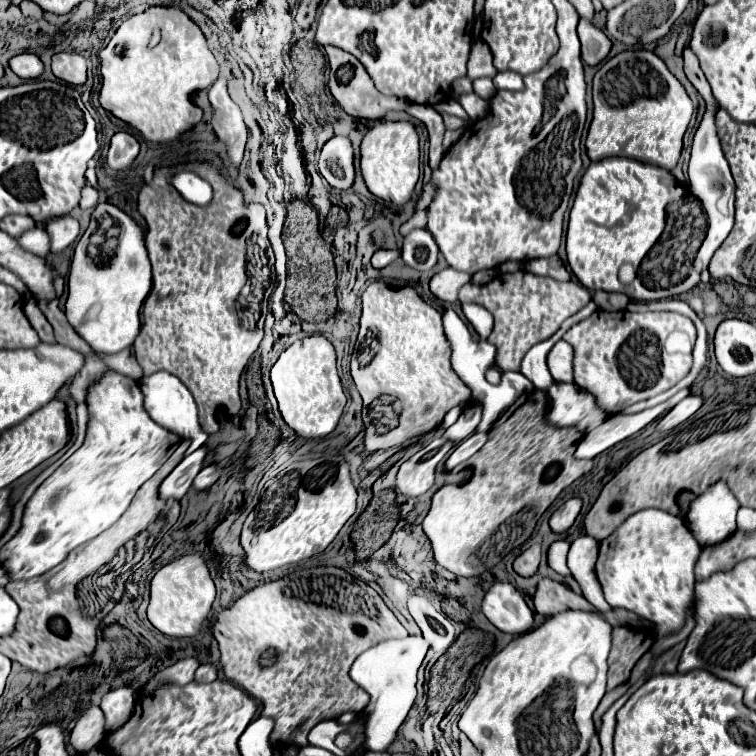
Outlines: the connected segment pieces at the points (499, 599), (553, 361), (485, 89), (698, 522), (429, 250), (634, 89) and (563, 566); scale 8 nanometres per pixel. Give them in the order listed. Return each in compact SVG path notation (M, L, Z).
M497 582L483 598L483 614L493 626L507 634L525 634L533 626L533 612L525 604L521 592L507 584Z
M559 340L547 356L547 366L555 382L573 382L573 348Z
M479 78L479 80L473 82L473 92L477 92L477 96L489 100L497 90L495 90L495 86L493 86L491 80L487 80L487 78Z
M721 480L711 484L703 494L691 500L685 524L699 544L719 544L737 530L739 502Z
M415 228L403 238L403 262L415 270L429 270L437 262L437 244L427 230Z
M625 50L613 56L611 60L607 60L593 78L593 102L595 102L595 114L587 134L587 154L591 162L609 156L625 156L667 170L673 170L677 166L683 146L681 140L691 120L693 104L681 82L667 70L665 62L655 52Z
M565 540L555 542L549 548L549 566L555 572L563 574L563 576L569 574L569 568L567 568L567 552L569 552L569 542L565 542Z

